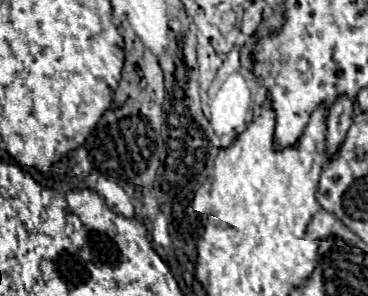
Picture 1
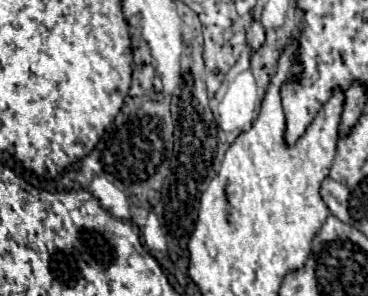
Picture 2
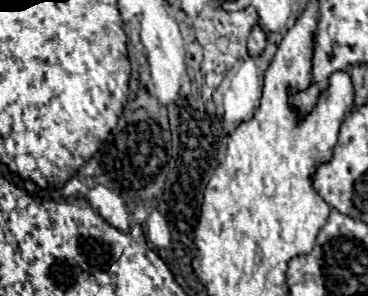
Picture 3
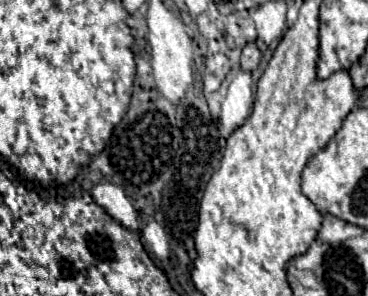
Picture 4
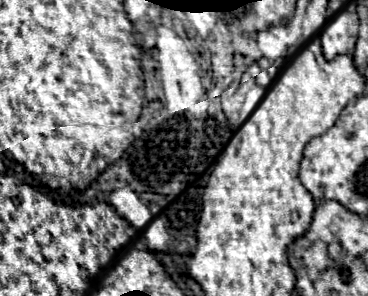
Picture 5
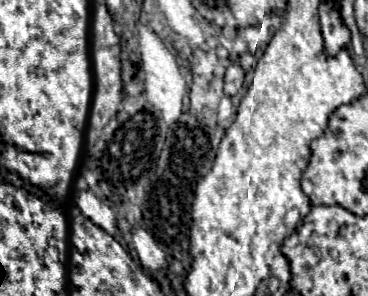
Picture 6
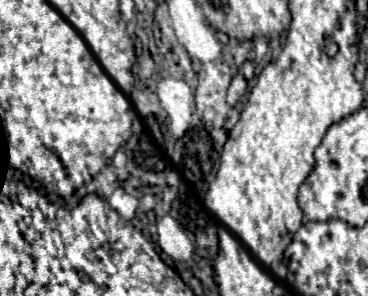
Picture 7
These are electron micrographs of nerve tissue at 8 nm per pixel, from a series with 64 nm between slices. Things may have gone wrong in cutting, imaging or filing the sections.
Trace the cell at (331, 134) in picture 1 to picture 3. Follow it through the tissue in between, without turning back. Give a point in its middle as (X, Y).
(362, 77)

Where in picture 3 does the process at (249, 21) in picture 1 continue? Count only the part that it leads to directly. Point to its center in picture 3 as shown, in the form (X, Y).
(257, 38)

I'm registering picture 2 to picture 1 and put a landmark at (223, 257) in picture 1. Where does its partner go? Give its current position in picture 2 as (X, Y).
(215, 255)

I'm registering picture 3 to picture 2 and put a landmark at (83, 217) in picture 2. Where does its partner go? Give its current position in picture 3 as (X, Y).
(80, 223)

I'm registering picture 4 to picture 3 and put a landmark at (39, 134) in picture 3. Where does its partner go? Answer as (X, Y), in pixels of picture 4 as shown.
(42, 128)

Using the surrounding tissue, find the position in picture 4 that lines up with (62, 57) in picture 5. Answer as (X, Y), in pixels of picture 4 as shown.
(64, 49)

